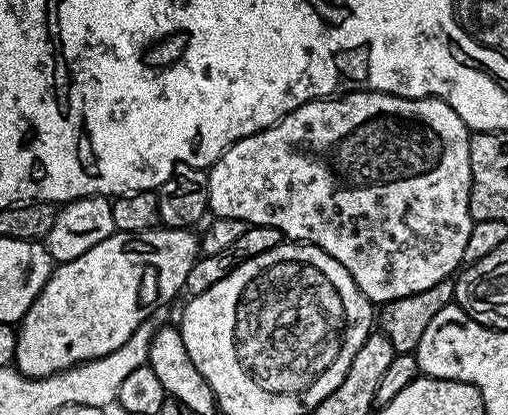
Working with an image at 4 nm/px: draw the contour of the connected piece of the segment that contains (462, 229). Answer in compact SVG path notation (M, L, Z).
M355 90L331 98L317 98L313 102L308 102L299 108L295 108L286 118L280 118L274 126L269 126L265 130L260 130L258 134L240 138L236 144L226 148L223 152L223 156L219 156L219 160L208 167L207 170L209 175L209 209L218 218L243 220L249 226L270 226L279 231L280 234L290 242L306 242L309 246L318 246L323 252L327 252L327 256L339 260L339 264L343 264L343 268L347 268L347 272L351 272L351 280L355 280L355 284L359 284L363 296L367 296L369 301L374 304L384 304L391 300L399 300L403 296L415 296L415 292L427 292L427 288L431 288L434 284L439 284L439 280L453 278L454 275L462 269L463 263L465 262L463 252L467 249L467 236L471 236L471 228L474 223L471 212L469 211L469 189L471 188L470 137L471 131L469 127L465 125L462 118L460 118L446 102L438 98L400 98L394 94L384 94L378 90Z

